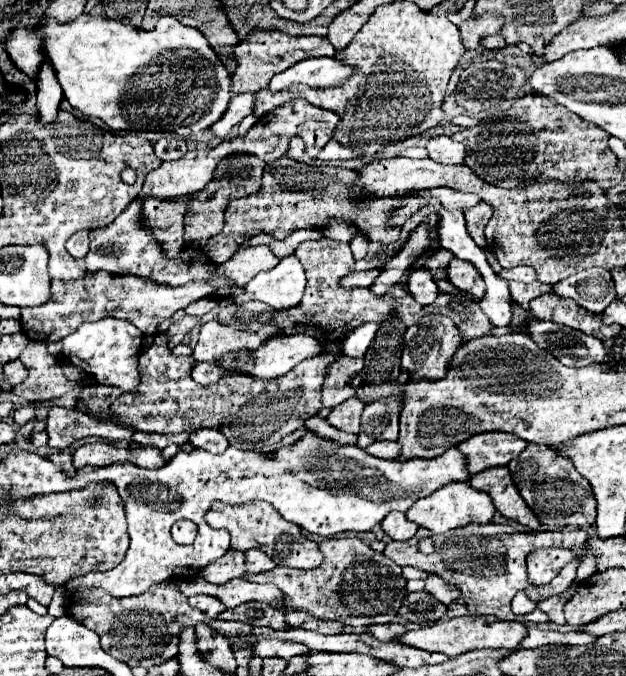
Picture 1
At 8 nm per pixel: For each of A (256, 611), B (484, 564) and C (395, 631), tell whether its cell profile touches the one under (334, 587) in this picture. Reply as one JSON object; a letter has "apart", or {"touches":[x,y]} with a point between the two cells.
{"A":{"touches":[276,608]},"B":{"touches":[392,560]},"C":{"touches":[377,623]}}

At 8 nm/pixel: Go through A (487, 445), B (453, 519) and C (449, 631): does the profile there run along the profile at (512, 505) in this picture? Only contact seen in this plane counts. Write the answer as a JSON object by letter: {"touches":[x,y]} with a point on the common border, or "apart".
{"A":{"touches":[489,468]},"B":{"touches":[484,492]},"C":"apart"}

